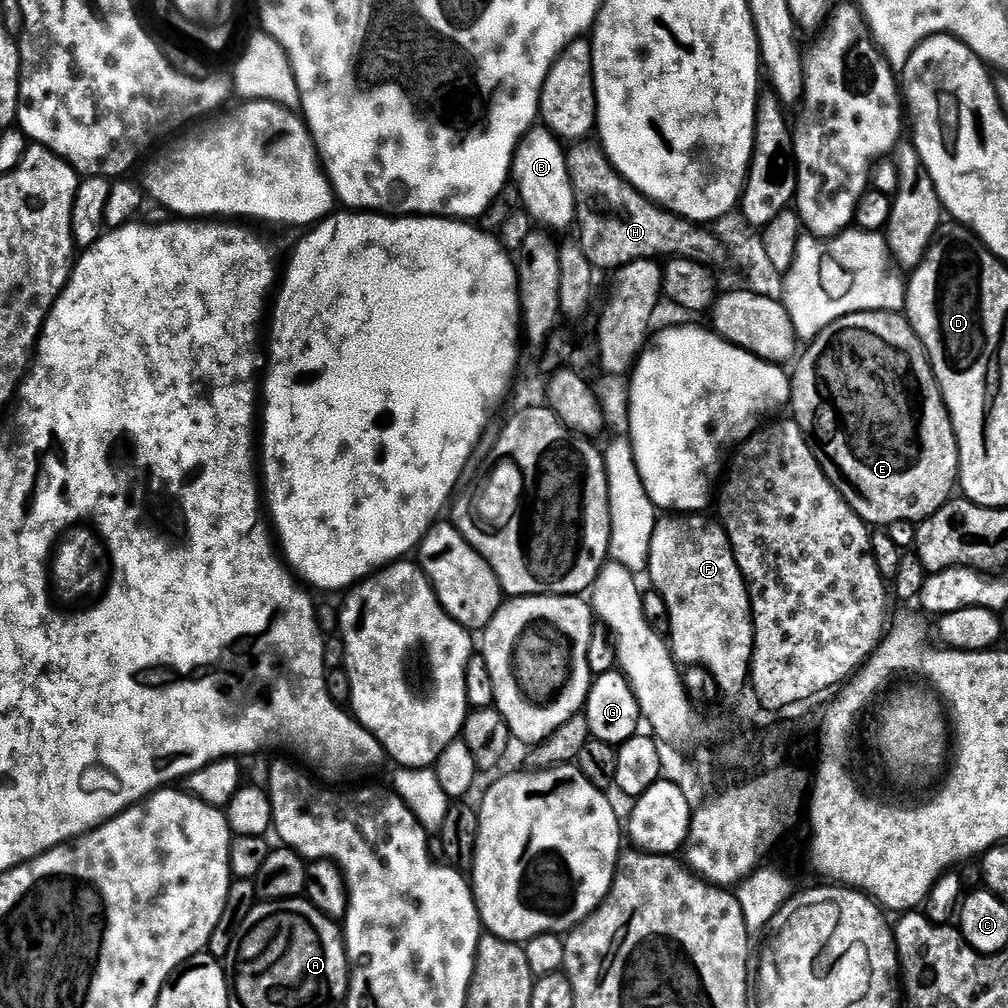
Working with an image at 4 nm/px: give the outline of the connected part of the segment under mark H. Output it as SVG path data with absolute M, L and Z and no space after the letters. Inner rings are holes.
M576 142L567 149L569 176L572 179L576 192L576 220L578 221L578 237L583 246L586 258L596 270L612 268L619 270L630 262L639 260L656 260L663 258L677 258L693 260L696 263L717 266L720 263L726 248L714 231L690 220L683 220L675 216L668 209L652 203L647 196L643 196L633 184L629 184L623 176L617 173L616 167L608 161L603 147L599 143Z

